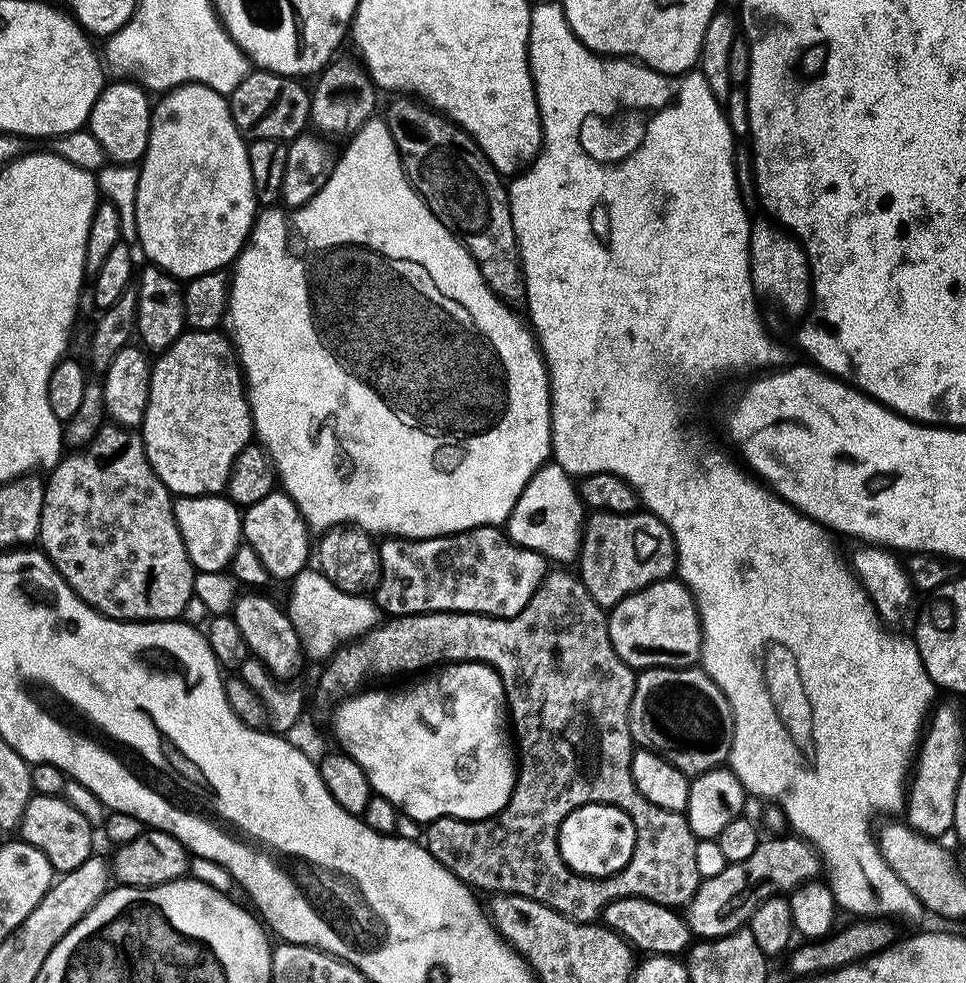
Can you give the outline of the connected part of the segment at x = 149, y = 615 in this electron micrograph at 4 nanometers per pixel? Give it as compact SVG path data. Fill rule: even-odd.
M105 426L92 440L87 451L80 450L68 454L61 459L59 466L51 469L44 486L44 505L42 506L42 522L40 523L39 547L45 556L62 574L62 578L74 590L74 594L82 602L86 602L95 612L100 612L108 620L127 620L129 624L155 624L162 620L180 620L183 612L194 604L195 584L198 571L191 564L182 534L179 532L175 518L174 497L168 487L158 478L158 474L150 466L143 435L123 427Z

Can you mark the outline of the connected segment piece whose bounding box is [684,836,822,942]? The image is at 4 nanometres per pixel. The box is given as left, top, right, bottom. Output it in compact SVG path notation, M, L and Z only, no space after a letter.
M797 836L765 839L761 841L753 857L746 862L729 864L720 876L707 877L703 881L686 908L685 921L693 937L706 942L720 940L743 931L751 923L753 914L766 901L775 896L791 895L802 884L819 879L821 874L822 861L819 853L807 841Z

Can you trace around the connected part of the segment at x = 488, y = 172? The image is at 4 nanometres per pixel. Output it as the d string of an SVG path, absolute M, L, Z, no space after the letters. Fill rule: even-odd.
M396 98L388 108L386 123L394 142L398 146L404 174L412 184L412 189L426 202L428 209L450 230L474 258L486 286L509 306L523 305L528 299L524 285L524 265L520 262L520 247L512 221L512 201L510 188L505 177L489 162L486 154L476 145L476 139L466 134L447 116L433 110L416 98Z

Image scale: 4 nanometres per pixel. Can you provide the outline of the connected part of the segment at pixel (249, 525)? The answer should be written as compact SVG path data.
M283 490L272 492L270 498L262 498L258 506L243 513L243 543L258 554L273 581L291 582L298 574L305 572L309 567L308 559L314 556L312 539L313 533L304 521L300 507Z

